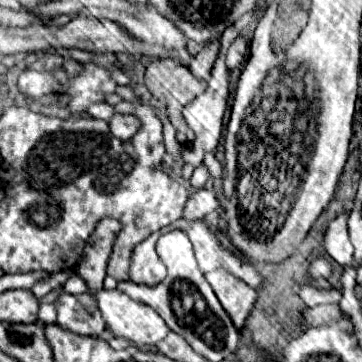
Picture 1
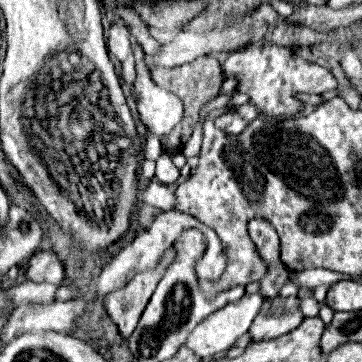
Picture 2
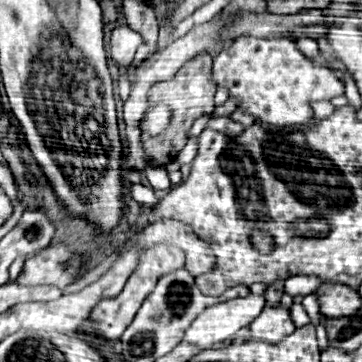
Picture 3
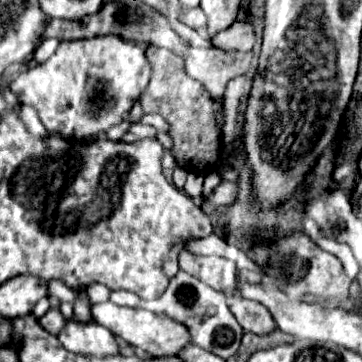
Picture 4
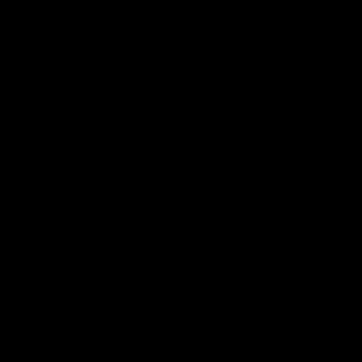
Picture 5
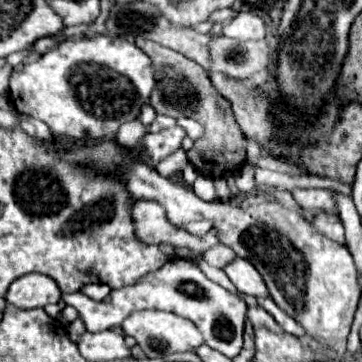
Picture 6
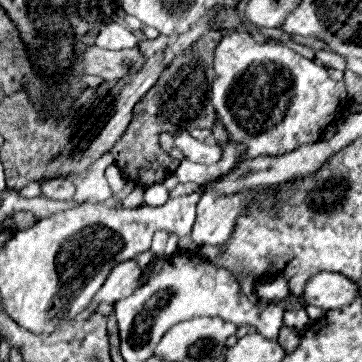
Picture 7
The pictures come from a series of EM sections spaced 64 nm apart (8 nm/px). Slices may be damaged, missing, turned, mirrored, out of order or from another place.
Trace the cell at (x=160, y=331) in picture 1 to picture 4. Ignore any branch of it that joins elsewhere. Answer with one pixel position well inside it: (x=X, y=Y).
(x=161, y=337)

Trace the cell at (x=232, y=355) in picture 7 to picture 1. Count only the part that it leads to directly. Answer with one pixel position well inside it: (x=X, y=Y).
(x=80, y=313)

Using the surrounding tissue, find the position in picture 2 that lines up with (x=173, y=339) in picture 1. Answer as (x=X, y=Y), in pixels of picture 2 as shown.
(x=188, y=349)

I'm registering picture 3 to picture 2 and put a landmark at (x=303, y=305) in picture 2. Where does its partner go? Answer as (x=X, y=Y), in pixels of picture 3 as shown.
(x=299, y=310)

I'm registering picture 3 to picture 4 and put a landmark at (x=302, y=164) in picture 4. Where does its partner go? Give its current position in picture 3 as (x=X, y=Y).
(x=66, y=169)

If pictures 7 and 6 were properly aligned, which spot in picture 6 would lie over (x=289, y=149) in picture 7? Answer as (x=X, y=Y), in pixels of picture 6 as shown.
(x=76, y=142)

